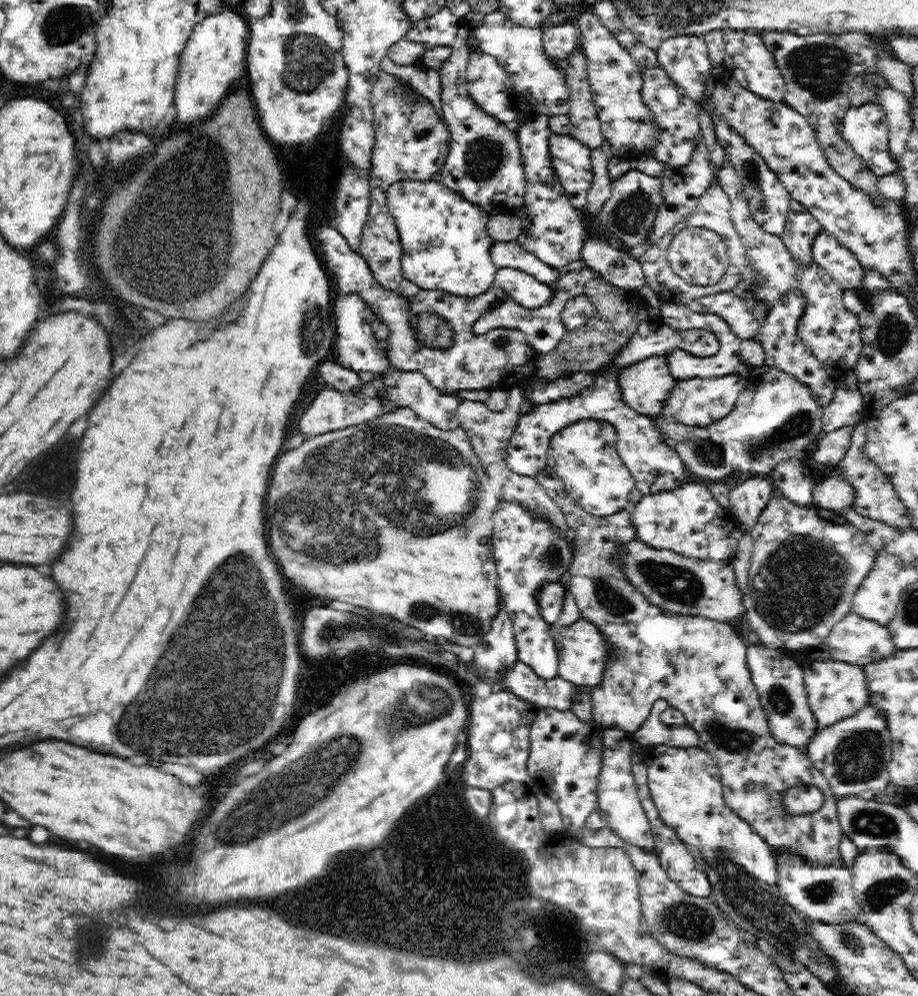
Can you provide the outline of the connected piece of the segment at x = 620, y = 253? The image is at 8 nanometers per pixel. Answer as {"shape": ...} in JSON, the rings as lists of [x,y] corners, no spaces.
{"shape":[[[590,239],[585,241],[581,260],[595,273],[600,273],[618,288],[636,288],[647,286],[642,272],[642,266],[635,254],[619,248],[610,241]]]}

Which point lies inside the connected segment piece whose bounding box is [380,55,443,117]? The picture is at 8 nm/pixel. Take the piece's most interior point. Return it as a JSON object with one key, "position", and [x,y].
{"position":[426,82]}

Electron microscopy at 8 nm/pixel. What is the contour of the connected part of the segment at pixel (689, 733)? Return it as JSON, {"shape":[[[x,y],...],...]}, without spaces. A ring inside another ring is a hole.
{"shape":[[[658,699],[652,704],[647,722],[634,732],[636,743],[642,746],[665,745],[674,748],[699,746],[700,735],[696,730],[687,725],[680,729],[661,722],[662,708],[664,708],[664,699]]]}

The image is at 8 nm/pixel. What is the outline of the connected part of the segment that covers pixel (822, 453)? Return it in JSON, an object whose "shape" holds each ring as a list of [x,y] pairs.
{"shape":[[[848,425],[842,427],[840,432],[834,430],[834,432],[825,434],[817,443],[812,456],[813,459],[827,466],[840,462],[848,450],[850,442],[852,442],[852,430],[854,427]]]}

